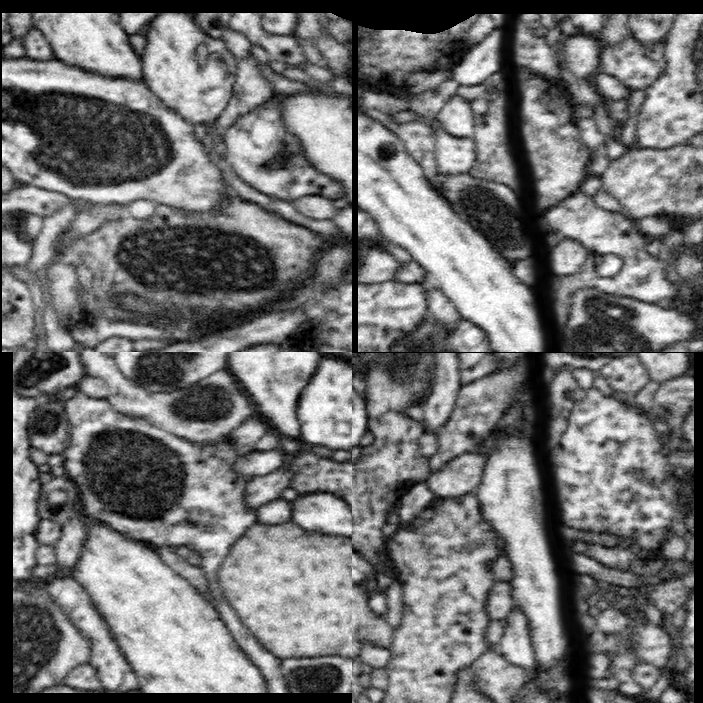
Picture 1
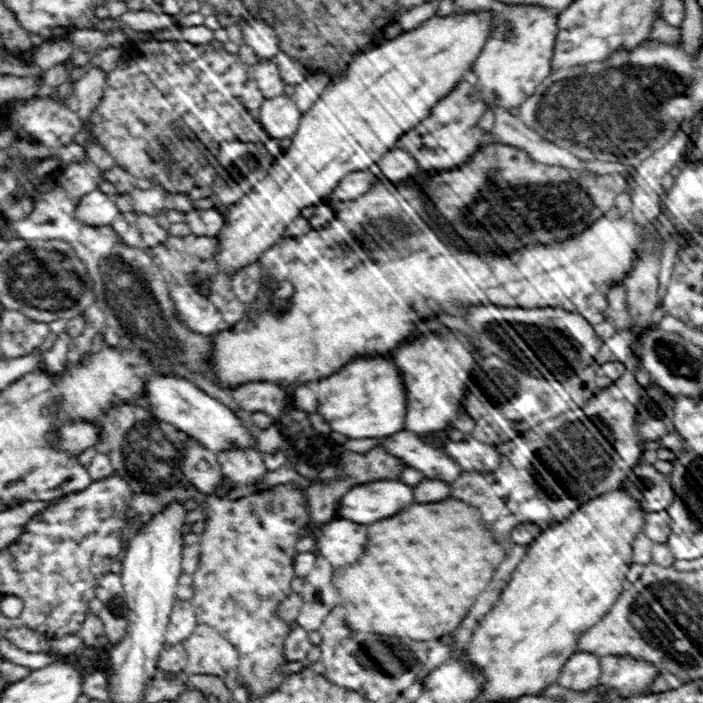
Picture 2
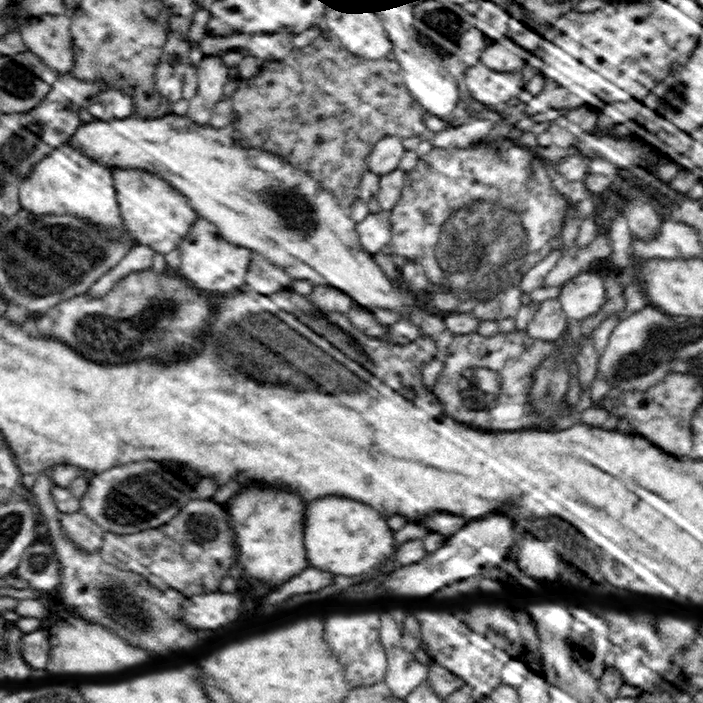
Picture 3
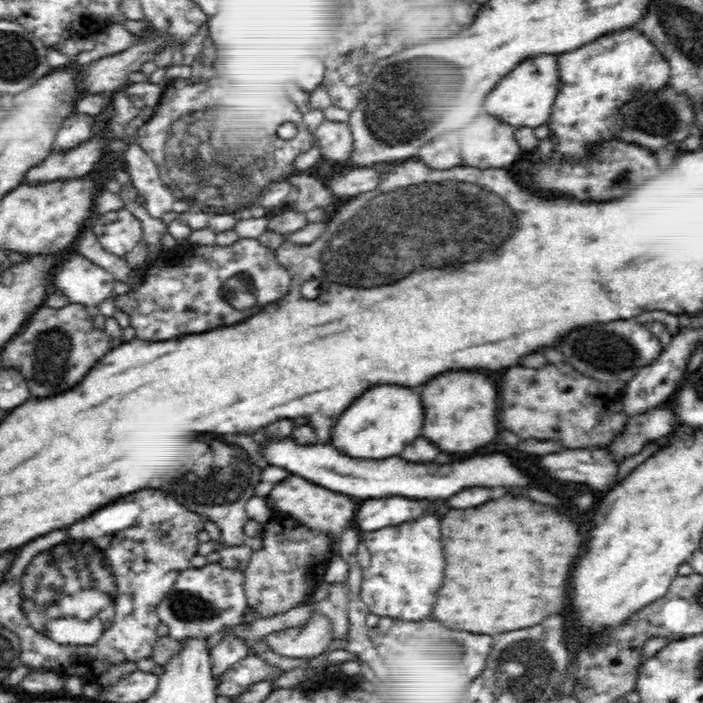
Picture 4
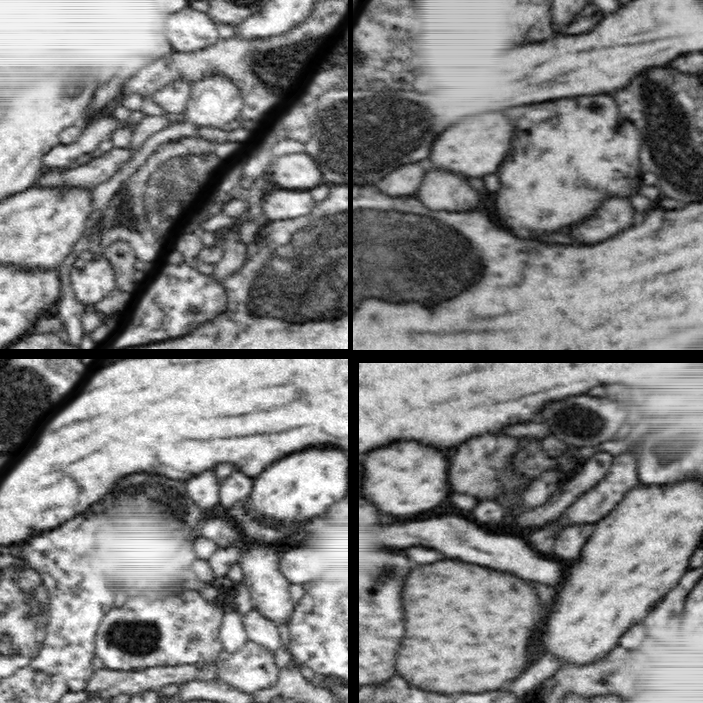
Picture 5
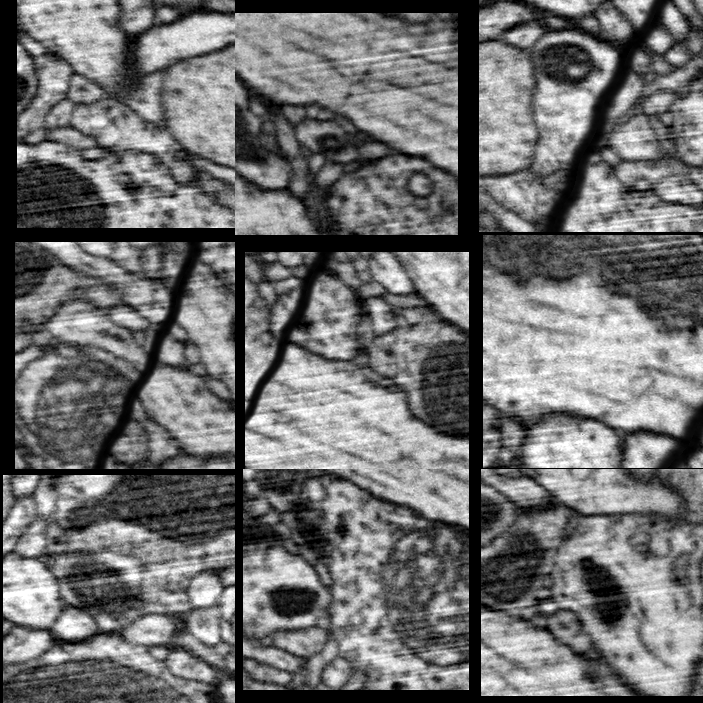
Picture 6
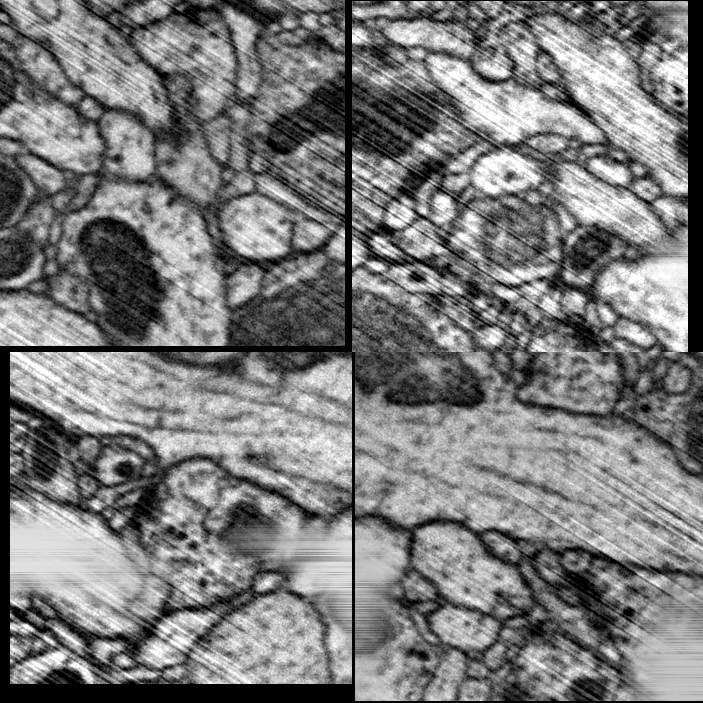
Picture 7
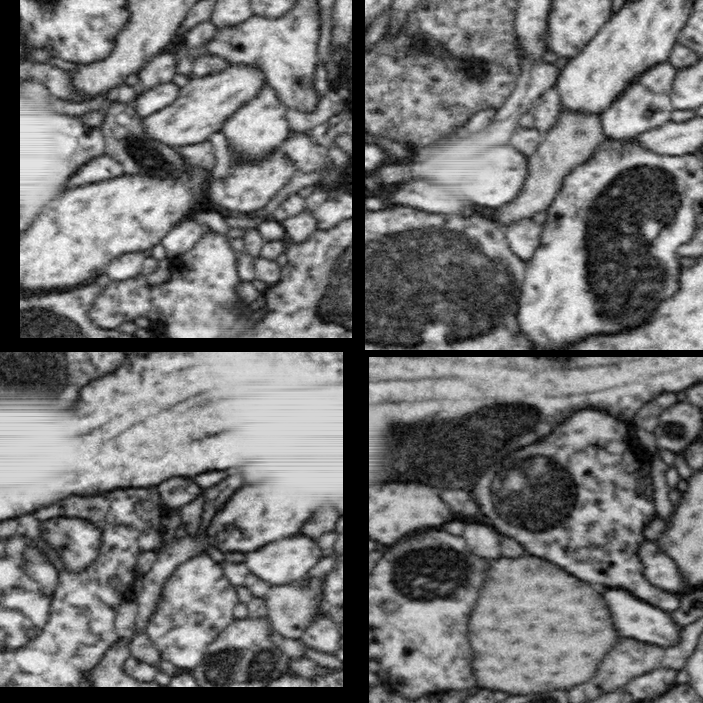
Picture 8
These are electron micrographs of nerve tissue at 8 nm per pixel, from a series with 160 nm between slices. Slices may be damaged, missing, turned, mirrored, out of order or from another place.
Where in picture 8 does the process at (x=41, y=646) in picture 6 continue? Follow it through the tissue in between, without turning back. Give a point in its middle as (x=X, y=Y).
(x=523, y=237)

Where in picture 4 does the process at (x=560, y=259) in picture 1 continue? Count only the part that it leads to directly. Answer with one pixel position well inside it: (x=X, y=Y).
(x=118, y=233)

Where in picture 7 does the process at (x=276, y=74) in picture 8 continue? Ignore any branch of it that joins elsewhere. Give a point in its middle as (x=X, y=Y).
(x=509, y=112)

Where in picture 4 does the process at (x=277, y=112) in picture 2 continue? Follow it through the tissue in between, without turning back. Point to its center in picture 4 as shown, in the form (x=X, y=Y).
(x=335, y=141)

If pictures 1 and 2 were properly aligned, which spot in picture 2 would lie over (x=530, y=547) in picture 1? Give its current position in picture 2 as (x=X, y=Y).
(x=171, y=505)

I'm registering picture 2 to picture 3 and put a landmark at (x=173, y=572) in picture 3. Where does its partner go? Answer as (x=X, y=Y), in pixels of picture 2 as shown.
(x=523, y=433)

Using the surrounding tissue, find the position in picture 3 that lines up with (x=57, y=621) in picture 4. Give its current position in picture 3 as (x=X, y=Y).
(x=702, y=645)

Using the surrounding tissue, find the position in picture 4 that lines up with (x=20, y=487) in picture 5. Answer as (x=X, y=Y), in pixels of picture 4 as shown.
(x=90, y=473)

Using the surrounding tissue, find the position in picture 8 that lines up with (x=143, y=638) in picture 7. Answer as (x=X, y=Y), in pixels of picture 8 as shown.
(x=645, y=595)

